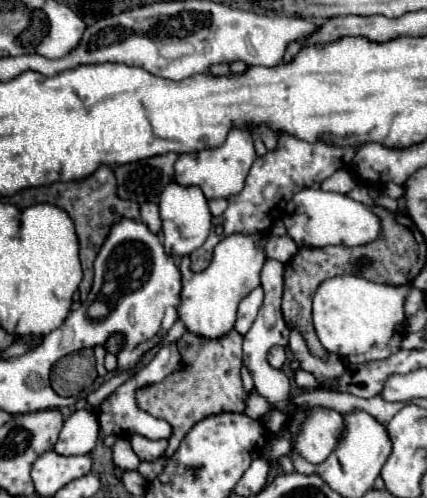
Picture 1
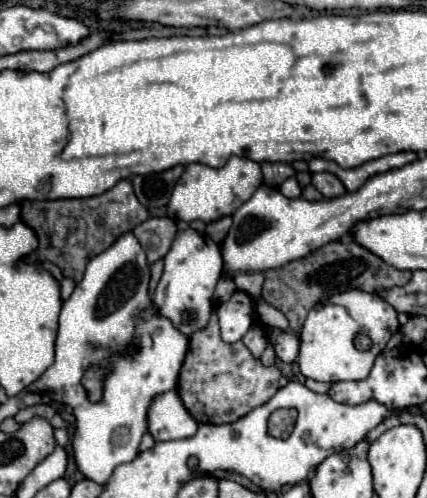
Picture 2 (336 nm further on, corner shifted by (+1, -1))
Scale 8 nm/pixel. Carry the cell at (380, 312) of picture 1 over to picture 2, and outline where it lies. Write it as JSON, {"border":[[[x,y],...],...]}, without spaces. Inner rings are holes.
{"border":[[[348,290],[330,296],[326,304],[318,304],[308,312],[300,334],[300,372],[306,378],[320,382],[342,382],[342,380],[362,380],[368,376],[376,356],[384,350],[392,334],[400,330],[396,310],[386,304],[378,294],[368,294],[362,290]],[[364,332],[372,338],[372,348],[360,352],[354,348],[354,336]]]}

